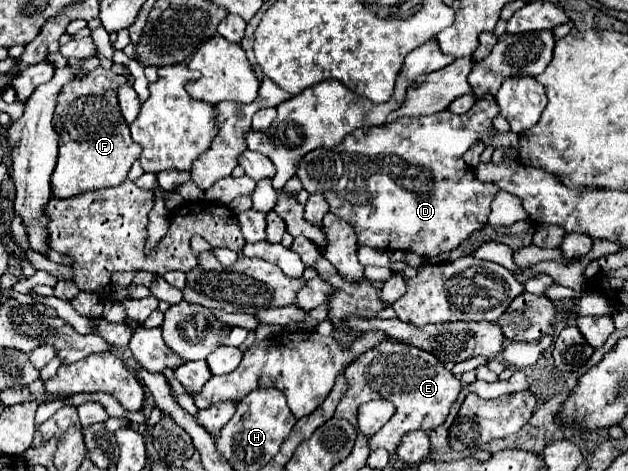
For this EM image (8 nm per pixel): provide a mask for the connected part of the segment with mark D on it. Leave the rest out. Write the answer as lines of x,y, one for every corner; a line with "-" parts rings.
492,93
476,99
472,109
464,115
454,115
448,109
420,115
420,117
400,117
390,125
356,129
346,137
346,141
332,149
314,149
306,153
296,169
296,177
308,193
322,193
330,205
330,213
352,223
358,233
358,243
374,249
410,249
412,253
432,259
440,253
456,249
470,233
478,231
488,215
490,205
500,188
494,183
480,183
474,177
474,169
468,167
462,155
478,141
484,145
504,149
506,159
520,161
518,135
508,131
500,133
494,129
492,119
500,113

